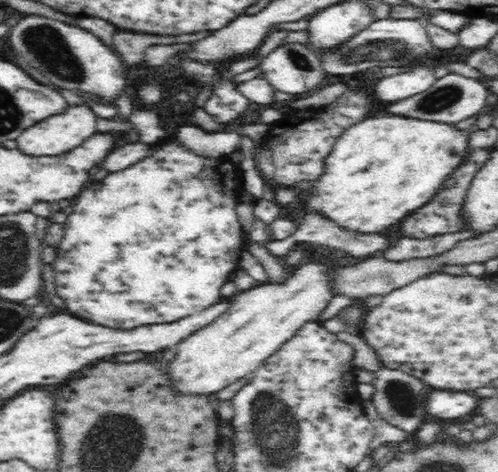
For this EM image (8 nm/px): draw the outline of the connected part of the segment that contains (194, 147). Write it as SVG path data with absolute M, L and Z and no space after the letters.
M182 126L178 130L178 140L190 148L192 152L198 152L202 156L220 156L234 152L238 148L238 132L214 132L208 134L194 126Z

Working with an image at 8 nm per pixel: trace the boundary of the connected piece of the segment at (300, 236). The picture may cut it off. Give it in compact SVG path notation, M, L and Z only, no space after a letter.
M315 210L308 211L302 216L302 224L298 226L296 232L294 232L290 238L284 238L284 240L269 238L263 241L266 249L279 258L282 258L282 256L285 257L291 249L296 248L302 243L331 250L340 250L340 252L350 254L350 256L354 256L354 258L378 255L380 252L390 247L389 239L378 233L363 234L348 230L345 226L338 224L335 220L328 218L321 212L315 212Z

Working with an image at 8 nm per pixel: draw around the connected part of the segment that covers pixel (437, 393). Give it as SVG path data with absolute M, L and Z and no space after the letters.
M433 389L427 396L426 410L430 418L438 421L451 421L470 415L480 406L482 397L466 391Z

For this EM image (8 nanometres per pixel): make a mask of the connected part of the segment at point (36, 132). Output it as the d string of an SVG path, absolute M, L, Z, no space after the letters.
M89 101L84 104L69 105L54 116L48 116L40 122L33 124L30 128L23 130L21 135L16 139L17 149L22 150L22 153L36 156L52 157L55 155L65 154L70 152L77 145L81 145L92 134L97 133L97 122L99 117L92 110Z

